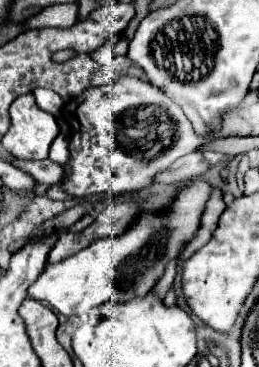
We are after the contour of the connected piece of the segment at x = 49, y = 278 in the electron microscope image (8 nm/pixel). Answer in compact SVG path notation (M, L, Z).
M194 180L190 188L186 188L176 198L170 210L142 218L142 222L138 222L138 226L130 226L130 230L126 230L122 238L100 238L98 242L92 242L86 250L80 250L70 258L54 264L46 262L42 274L34 284L28 286L26 294L38 302L52 306L64 316L86 314L90 308L100 306L102 302L126 302L134 296L146 294L164 274L166 262L174 260L180 254L182 244L190 242L196 236L200 228L200 216L208 198L210 184L204 180Z

